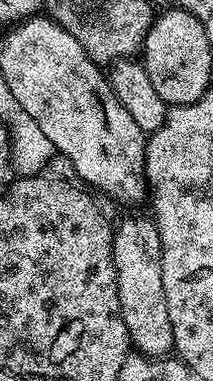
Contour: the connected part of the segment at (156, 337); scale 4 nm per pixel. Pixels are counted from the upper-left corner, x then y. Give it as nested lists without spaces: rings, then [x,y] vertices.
[[[131,215],[113,227],[113,261],[117,277],[117,293],[121,317],[131,338],[132,348],[140,355],[167,357],[172,354],[175,338],[169,321],[169,305],[165,305],[165,290],[161,271],[161,237],[154,218]]]

